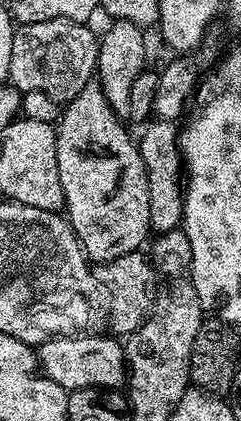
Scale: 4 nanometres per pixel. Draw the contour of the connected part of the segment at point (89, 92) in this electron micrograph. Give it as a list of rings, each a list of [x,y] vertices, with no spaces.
[[[97,80],[87,82],[74,100],[66,103],[57,126],[57,164],[64,211],[84,254],[95,264],[136,253],[151,232],[144,161],[138,143],[124,126],[124,121],[109,107]]]

